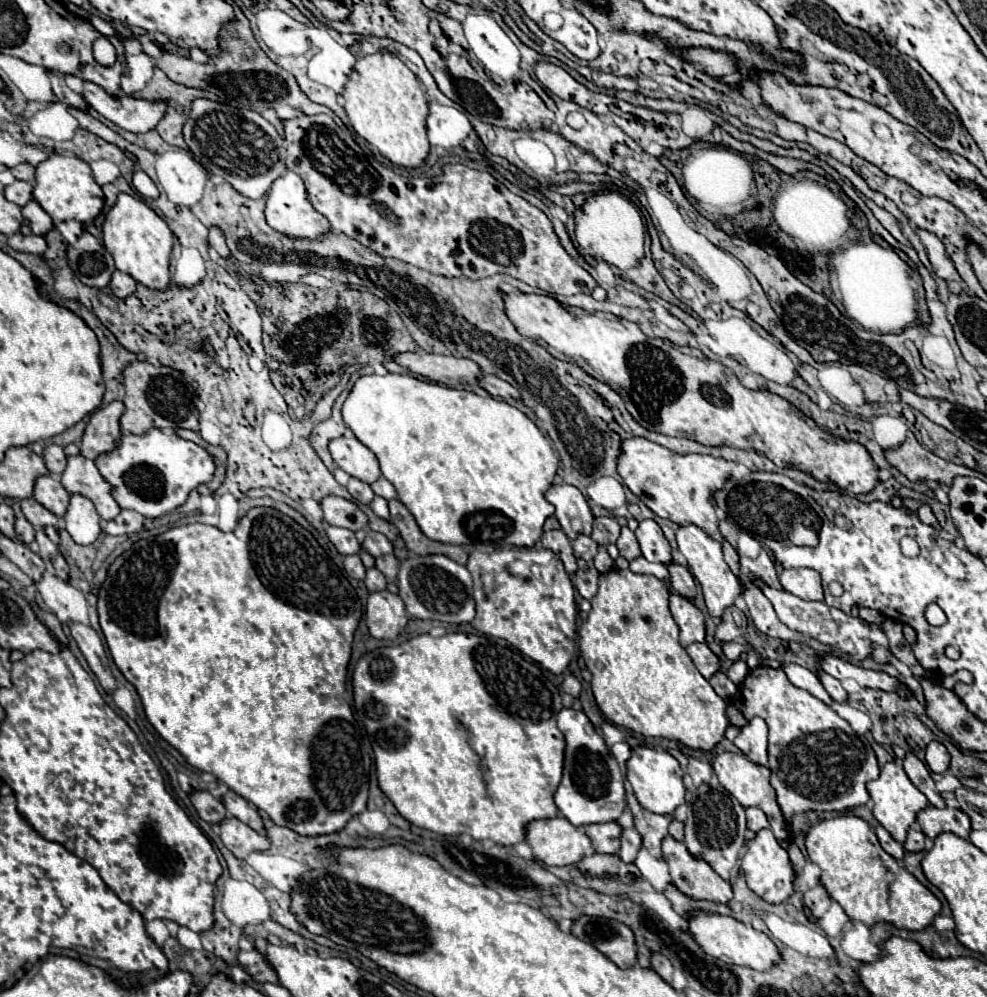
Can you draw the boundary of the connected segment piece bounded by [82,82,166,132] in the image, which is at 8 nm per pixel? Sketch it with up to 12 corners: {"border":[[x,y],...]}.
{"border":[[84,82],[82,96],[98,114],[128,132],[156,128],[162,102],[114,100]]}

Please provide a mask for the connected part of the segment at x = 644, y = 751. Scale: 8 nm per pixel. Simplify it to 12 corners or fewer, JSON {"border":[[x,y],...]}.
{"border":[[632,750],[628,780],[652,814],[684,804],[682,768],[668,752]]}

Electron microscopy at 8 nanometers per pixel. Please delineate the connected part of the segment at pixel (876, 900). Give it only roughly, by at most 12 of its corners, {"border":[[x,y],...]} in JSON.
{"border":[[858,816],[810,826],[852,922],[924,930],[942,908]]}

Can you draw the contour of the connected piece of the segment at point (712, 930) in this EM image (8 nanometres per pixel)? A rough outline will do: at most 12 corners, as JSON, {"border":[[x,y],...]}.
{"border":[[694,912],[688,932],[706,954],[766,972],[782,960],[764,932]]}

